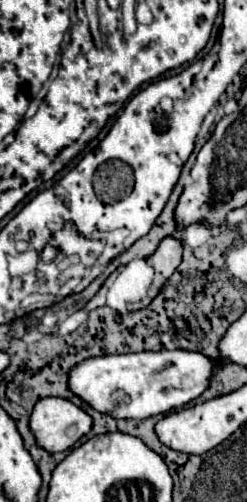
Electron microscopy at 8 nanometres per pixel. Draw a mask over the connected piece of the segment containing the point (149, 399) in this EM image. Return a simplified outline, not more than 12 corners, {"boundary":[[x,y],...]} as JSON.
{"boundary":[[193,351],[103,355],[69,389],[115,419],[197,399],[215,365]]}

